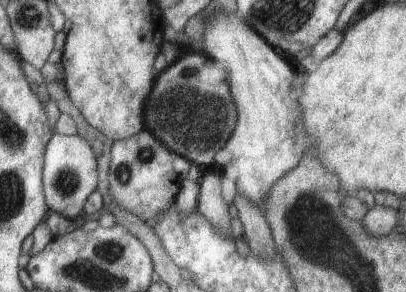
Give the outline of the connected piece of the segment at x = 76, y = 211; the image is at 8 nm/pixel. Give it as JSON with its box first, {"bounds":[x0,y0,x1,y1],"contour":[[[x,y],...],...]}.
{"bounds":[42,133,99,220],"contour":[[[53,133],[47,143],[42,172],[43,188],[50,211],[76,220],[84,210],[84,202],[99,186],[99,166],[91,144],[81,135]]]}

